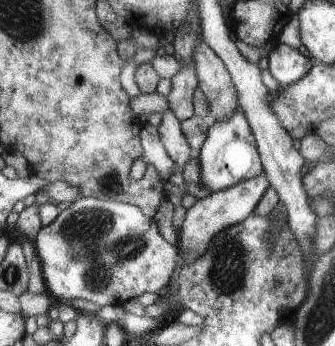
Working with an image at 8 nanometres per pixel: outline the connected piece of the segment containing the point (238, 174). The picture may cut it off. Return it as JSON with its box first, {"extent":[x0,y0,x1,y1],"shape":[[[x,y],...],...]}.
{"extent":[200,109,266,193],"shape":[[[239,109],[230,119],[211,122],[206,134],[206,143],[200,151],[201,182],[211,193],[225,191],[243,181],[266,175],[262,158],[244,112]]]}

